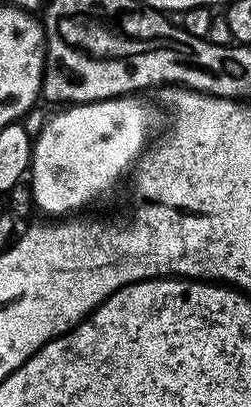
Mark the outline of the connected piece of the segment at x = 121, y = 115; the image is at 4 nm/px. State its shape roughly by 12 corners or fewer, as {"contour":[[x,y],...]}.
{"contour":[[142,97],[76,103],[33,140],[46,217],[106,199],[157,132]]}

